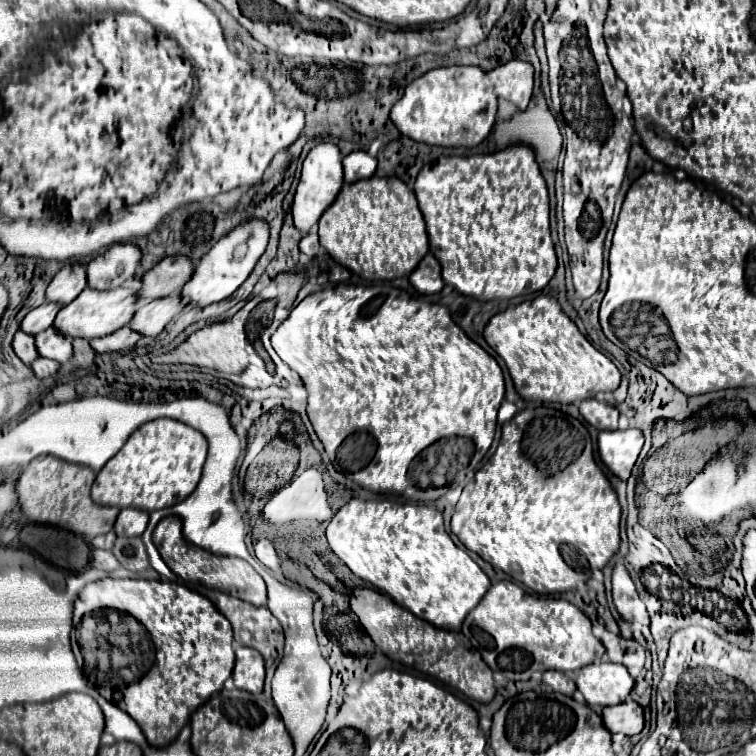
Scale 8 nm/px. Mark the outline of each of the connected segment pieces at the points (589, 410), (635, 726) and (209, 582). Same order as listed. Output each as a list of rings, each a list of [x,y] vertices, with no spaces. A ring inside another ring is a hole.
[[[588,398],[580,404],[580,414],[598,430],[616,430],[618,428],[618,408]]]
[[[626,700],[616,706],[606,706],[602,718],[604,718],[606,728],[612,734],[622,732],[626,736],[634,736],[634,734],[640,734],[644,728],[642,706],[636,704],[634,700]]]
[[[178,516],[164,518],[160,522],[156,534],[160,534],[160,532],[162,532],[164,538],[162,538],[162,542],[158,542],[158,552],[176,576],[180,576],[186,582],[200,582],[208,588],[222,590],[230,596],[238,596],[238,598],[242,598],[242,600],[246,600],[254,606],[264,606],[266,604],[266,584],[264,584],[262,576],[246,560],[236,557],[216,556],[216,554],[210,554],[210,552],[190,544],[182,536],[182,522],[180,522]]]

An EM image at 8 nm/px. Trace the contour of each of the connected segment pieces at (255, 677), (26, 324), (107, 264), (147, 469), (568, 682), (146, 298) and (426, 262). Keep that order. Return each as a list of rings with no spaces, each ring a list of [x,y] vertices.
[[[236,648],[236,666],[234,666],[234,684],[240,690],[260,694],[264,686],[264,660],[254,648]]]
[[[44,302],[42,306],[30,310],[30,312],[26,314],[26,318],[22,320],[22,326],[20,326],[22,332],[32,334],[32,336],[44,332],[46,328],[50,328],[50,326],[54,324],[54,318],[56,318],[56,314],[60,312],[60,308],[62,308],[60,304]]]
[[[116,244],[88,264],[88,286],[92,290],[114,290],[134,278],[140,264],[140,250],[134,244]]]
[[[158,418],[154,422],[146,422],[98,472],[92,486],[92,500],[100,506],[138,508],[146,512],[174,506],[190,496],[198,486],[206,450],[206,438],[180,420]]]
[[[548,670],[548,672],[544,672],[544,682],[548,684],[548,686],[552,686],[552,690],[554,692],[562,692],[562,694],[566,694],[566,696],[572,696],[574,694],[574,690],[576,690],[576,684],[574,684],[574,680],[566,674],[566,672],[556,672],[556,670]]]
[[[186,256],[162,258],[154,268],[144,272],[142,286],[138,290],[140,302],[152,302],[156,298],[166,298],[178,292],[192,276],[194,264]]]
[[[426,254],[416,266],[416,270],[410,274],[410,282],[420,294],[436,294],[444,288],[440,270],[440,262],[432,254]]]

